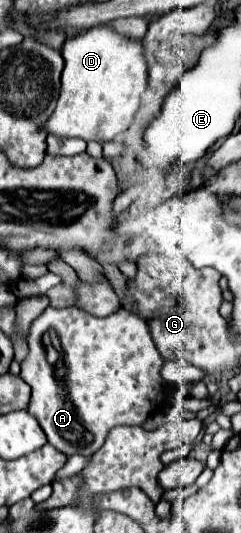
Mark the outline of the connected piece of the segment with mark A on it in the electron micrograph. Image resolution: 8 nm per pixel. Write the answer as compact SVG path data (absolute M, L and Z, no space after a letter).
M48 306L30 324L28 350L30 352L24 358L20 372L20 378L32 388L28 412L36 416L48 436L48 442L66 456L78 454L78 450L80 454L92 454L92 450L96 452L114 426L142 426L152 416L164 390L160 376L164 358L150 336L146 320L122 308L110 316L98 318L78 306Z

